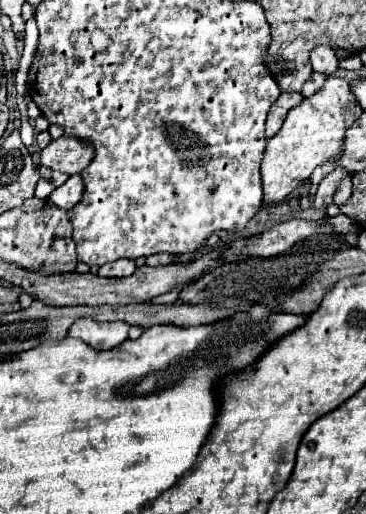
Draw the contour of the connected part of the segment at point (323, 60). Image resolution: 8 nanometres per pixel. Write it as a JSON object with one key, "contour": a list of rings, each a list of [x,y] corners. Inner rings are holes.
{"contour":[[[316,47],[310,53],[310,63],[314,67],[314,71],[318,73],[326,73],[332,75],[334,71],[338,71],[338,59],[332,47]]]}

